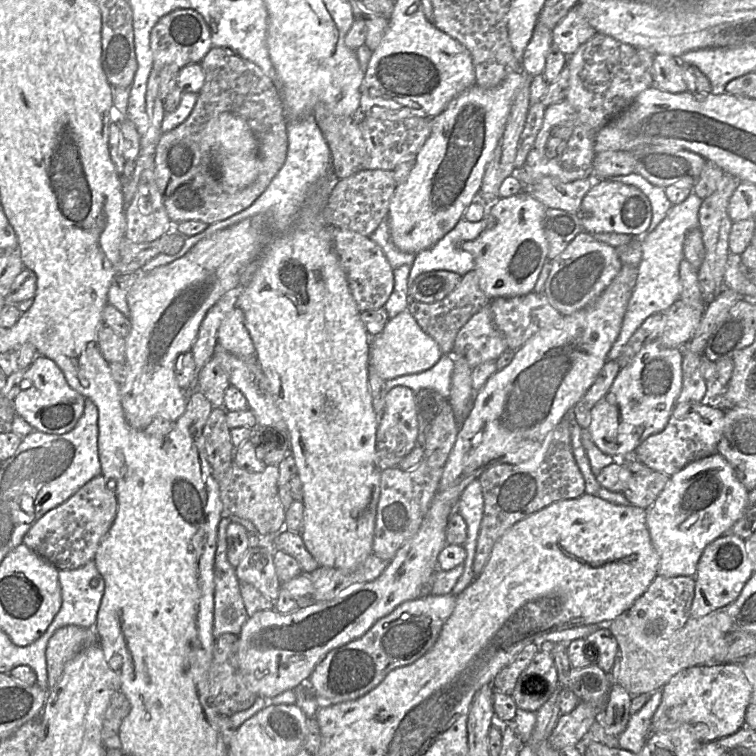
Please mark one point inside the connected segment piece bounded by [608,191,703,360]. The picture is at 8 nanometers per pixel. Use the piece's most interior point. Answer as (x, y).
(658, 287)

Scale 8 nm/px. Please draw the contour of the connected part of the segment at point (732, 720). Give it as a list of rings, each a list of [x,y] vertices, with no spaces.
[[[727,663],[684,669],[675,674],[661,691],[661,702],[651,720],[651,733],[672,730],[681,724],[694,724],[699,739],[705,743],[732,735],[745,725],[745,714],[751,699],[752,686],[741,663]]]

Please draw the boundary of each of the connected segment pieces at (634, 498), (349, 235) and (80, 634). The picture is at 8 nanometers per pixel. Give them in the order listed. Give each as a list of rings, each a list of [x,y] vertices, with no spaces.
[[[652,471],[647,475],[633,475],[622,492],[631,505],[648,509],[668,483],[669,476]]]
[[[336,227],[333,228],[333,245],[359,311],[383,307],[393,290],[394,278],[393,269],[382,248],[368,236]]]
[[[65,626],[57,629],[46,647],[46,665],[49,689],[62,675],[65,665],[80,651],[98,643],[92,628]]]

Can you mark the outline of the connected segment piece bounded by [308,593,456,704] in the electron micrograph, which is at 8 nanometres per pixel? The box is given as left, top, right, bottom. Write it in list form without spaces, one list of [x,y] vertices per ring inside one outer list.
[[[452,593],[428,595],[402,603],[390,614],[379,619],[363,636],[330,651],[313,670],[308,686],[323,704],[339,704],[363,697],[376,688],[392,670],[410,665],[427,653],[436,643],[455,605],[456,596]]]

